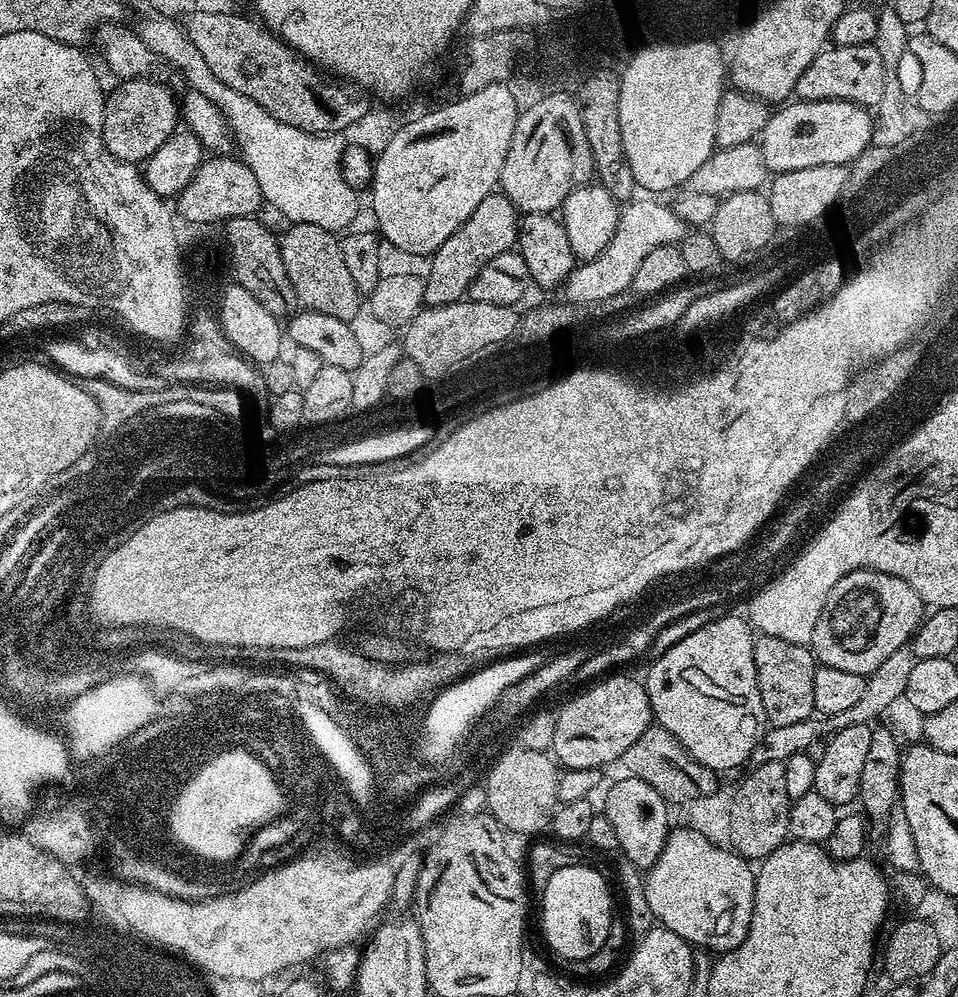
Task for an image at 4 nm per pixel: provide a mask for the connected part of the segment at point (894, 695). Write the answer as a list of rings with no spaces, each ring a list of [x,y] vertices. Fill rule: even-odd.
[[[904,645],[899,647],[898,650],[894,650],[893,654],[890,654],[886,661],[882,662],[882,665],[878,666],[878,669],[866,678],[866,690],[863,691],[862,697],[850,710],[828,717],[813,716],[802,722],[794,722],[791,726],[769,727],[758,746],[751,752],[749,763],[756,767],[764,765],[766,762],[785,761],[792,757],[793,754],[805,751],[812,744],[819,743],[822,739],[831,736],[838,730],[845,729],[846,726],[873,723],[874,721],[872,720],[886,711],[896,700],[901,701],[903,699],[907,679],[910,678],[910,672],[915,661],[911,647]]]

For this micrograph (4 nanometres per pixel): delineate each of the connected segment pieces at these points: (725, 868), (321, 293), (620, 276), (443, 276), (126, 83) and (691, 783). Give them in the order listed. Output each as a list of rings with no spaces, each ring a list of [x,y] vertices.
[[[679,826],[669,831],[658,862],[644,876],[651,919],[697,949],[713,948],[716,954],[734,950],[746,938],[755,889],[756,877],[749,861],[728,848],[716,847],[698,830]]]
[[[292,224],[279,237],[279,242],[282,266],[286,266],[286,275],[290,277],[290,286],[294,286],[297,301],[307,311],[355,321],[360,304],[362,308],[362,297],[358,286],[354,286],[354,278],[350,278],[337,233],[328,232],[320,226]]]
[[[632,198],[621,207],[620,221],[614,230],[614,238],[610,238],[610,246],[606,246],[598,258],[577,263],[576,269],[564,281],[563,299],[569,305],[613,298],[631,289],[638,265],[646,258],[646,254],[650,254],[650,250],[658,250],[658,246],[667,244],[679,245],[684,239],[686,226],[682,218],[678,218],[675,207],[671,203],[663,204],[660,198],[644,199],[648,200]]]
[[[493,194],[482,198],[478,210],[466,218],[466,222],[438,250],[432,253],[424,282],[424,302],[427,307],[452,304],[468,296],[468,287],[476,281],[476,276],[498,254],[506,254],[517,247],[520,239],[522,216],[512,199],[503,194]]]
[[[139,76],[137,80],[121,80],[115,85],[117,88],[113,92],[111,89],[107,93],[104,101],[104,141],[106,150],[110,150],[114,158],[135,165],[147,162],[154,154],[154,150],[158,150],[158,146],[162,146],[162,142],[166,142],[166,138],[170,138],[172,133],[177,131],[182,120],[182,108],[178,103],[178,96],[158,81],[159,79],[147,76]]]
[[[657,724],[647,728],[642,737],[626,750],[626,754],[621,756],[620,764],[626,768],[624,770],[627,775],[649,783],[665,801],[674,806],[706,796],[718,788],[717,773],[698,763],[669,731]]]

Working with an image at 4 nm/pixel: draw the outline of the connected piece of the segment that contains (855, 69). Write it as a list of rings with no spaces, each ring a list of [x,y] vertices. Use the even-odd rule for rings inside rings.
[[[873,43],[862,46],[828,46],[820,52],[798,78],[796,100],[845,100],[869,110],[881,101],[886,79],[884,64]]]

